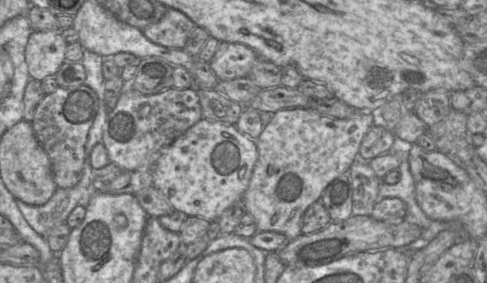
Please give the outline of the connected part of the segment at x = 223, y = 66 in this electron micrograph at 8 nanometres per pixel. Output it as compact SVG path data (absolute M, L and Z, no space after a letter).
M220 42L209 64L220 80L247 77L260 56L242 43Z

